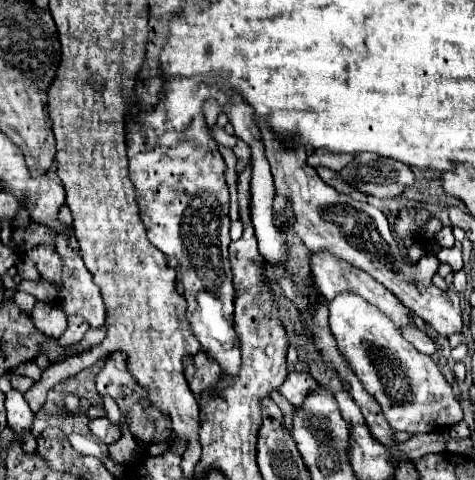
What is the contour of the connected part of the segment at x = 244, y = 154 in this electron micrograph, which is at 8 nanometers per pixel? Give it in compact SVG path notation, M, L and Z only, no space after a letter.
M238 140L236 146L234 146L234 154L238 158L238 166L236 168L238 168L238 172L242 172L244 166L248 166L248 162L250 162L250 148L248 148L248 144Z

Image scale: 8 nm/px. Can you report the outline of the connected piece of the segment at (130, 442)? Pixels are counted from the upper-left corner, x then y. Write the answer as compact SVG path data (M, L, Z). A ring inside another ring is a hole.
M121 417L122 437L115 443L108 446L110 458L116 464L122 464L127 461L131 453L136 449L137 442L129 430L129 424L126 417Z

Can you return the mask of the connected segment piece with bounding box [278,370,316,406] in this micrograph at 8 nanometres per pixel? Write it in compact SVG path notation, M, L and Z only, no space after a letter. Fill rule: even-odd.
M294 370L288 374L288 378L284 380L282 386L278 386L278 392L294 406L300 406L306 390L310 390L310 386L314 386L314 378L310 374L296 374Z

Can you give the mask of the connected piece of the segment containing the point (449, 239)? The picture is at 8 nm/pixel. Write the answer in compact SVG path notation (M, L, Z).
M444 226L435 237L436 242L443 248L450 248L454 246L455 238L452 227Z

